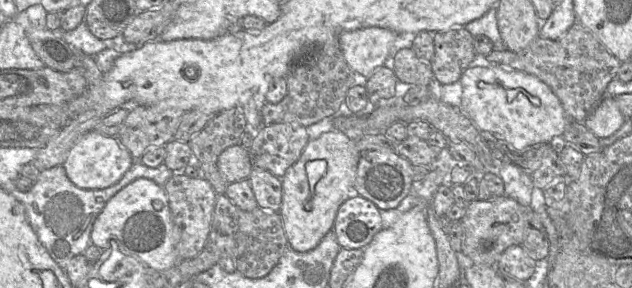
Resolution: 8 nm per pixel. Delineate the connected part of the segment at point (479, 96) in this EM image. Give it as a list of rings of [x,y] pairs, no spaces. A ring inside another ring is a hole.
[[[469,66],[460,78],[462,112],[480,131],[488,131],[509,151],[519,152],[548,144],[563,133],[570,121],[558,97],[534,75],[499,66]]]

